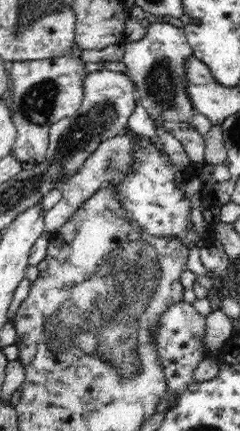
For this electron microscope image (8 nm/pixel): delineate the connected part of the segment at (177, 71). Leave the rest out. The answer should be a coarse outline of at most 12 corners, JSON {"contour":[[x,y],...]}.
{"contour":[[159,19],[125,43],[141,104],[206,164],[191,125],[182,25]]}

